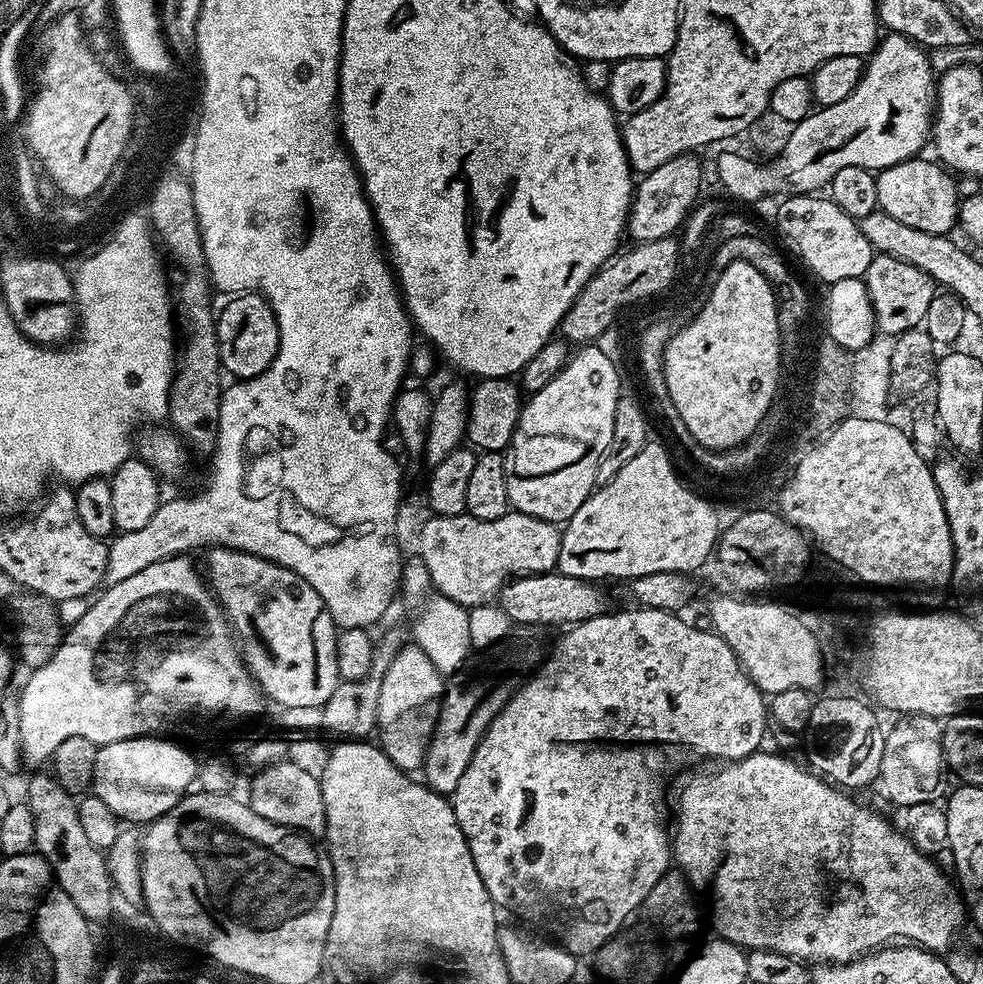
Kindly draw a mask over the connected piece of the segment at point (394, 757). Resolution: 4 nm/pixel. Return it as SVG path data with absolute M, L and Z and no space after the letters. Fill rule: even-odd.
M404 646L390 662L382 678L382 694L378 694L378 729L379 747L384 749L390 762L409 774L423 769L426 750L438 722L440 701L444 699L446 680L442 673L426 658L418 647Z

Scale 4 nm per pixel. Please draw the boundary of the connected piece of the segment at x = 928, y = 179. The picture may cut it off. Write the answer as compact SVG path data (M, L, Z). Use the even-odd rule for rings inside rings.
M924 159L903 160L875 173L878 208L879 211L890 214L890 218L906 222L906 226L926 230L926 234L946 236L953 231L952 227L954 229L957 227L962 197L956 188L953 173L935 159L932 159L933 161Z

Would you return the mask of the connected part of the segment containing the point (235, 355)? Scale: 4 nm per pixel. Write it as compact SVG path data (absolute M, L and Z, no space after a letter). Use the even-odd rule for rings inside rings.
M258 292L233 295L216 317L216 334L223 371L236 380L249 380L262 374L274 362L280 350L280 330L274 310Z

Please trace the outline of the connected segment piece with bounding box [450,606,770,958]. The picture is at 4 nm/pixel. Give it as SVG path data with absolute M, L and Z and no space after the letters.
M632 606L629 612L609 611L603 616L595 616L589 620L584 620L580 624L573 624L567 629L568 632L556 645L552 648L552 653L539 665L540 672L533 671L521 683L520 687L510 698L510 702L506 702L506 706L500 711L496 717L490 722L490 726L484 732L484 737L478 742L478 746L474 750L474 756L470 758L470 766L466 766L466 774L462 774L462 779L458 781L458 786L450 793L450 803L454 814L458 818L458 826L462 830L462 834L466 838L466 842L470 846L470 854L474 858L474 866L478 866L478 874L482 878L482 882L486 886L486 890L490 894L493 904L497 909L513 912L516 916L521 916L524 920L529 920L532 924L537 924L541 933L547 934L555 943L559 944L577 958L583 956L591 957L599 952L603 944L608 943L617 935L616 932L628 920L628 915L635 908L639 909L644 903L644 899L650 894L650 890L654 890L654 882L658 882L658 878L662 878L662 874L670 871L670 865L673 863L672 846L670 843L670 808L664 805L664 783L668 780L668 775L679 766L683 760L688 760L691 756L697 756L700 760L712 760L708 762L727 762L730 760L741 760L747 756L753 756L755 752L761 751L764 740L764 731L770 728L770 704L766 699L765 693L755 684L751 677L748 676L744 667L738 662L738 658L734 654L734 650L730 650L730 646L717 636L715 631L705 632L696 630L687 619L683 620L683 615L675 612L667 612L666 610L658 610L657 608L641 608Z

